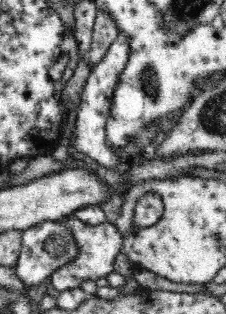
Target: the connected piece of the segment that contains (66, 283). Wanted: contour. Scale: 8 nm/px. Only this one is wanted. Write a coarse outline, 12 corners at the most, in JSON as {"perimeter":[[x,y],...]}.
{"perimeter":[[68,217],[76,257],[49,277],[55,292],[106,277],[122,249],[109,222]]}

